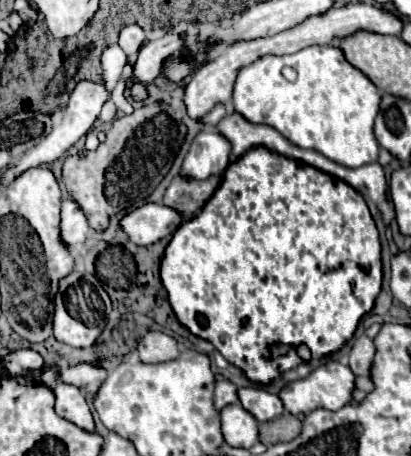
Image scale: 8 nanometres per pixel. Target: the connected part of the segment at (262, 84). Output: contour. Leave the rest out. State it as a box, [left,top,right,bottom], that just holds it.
[232,45,380,167]

